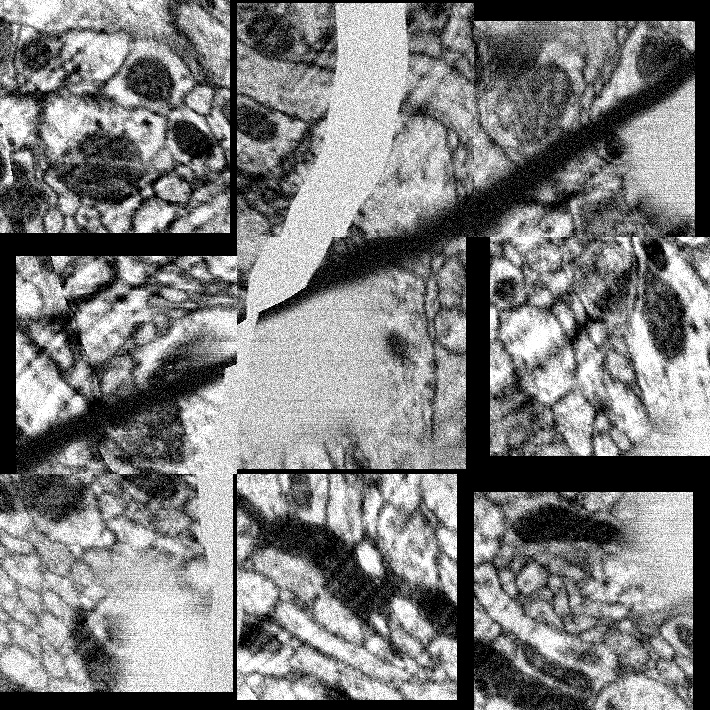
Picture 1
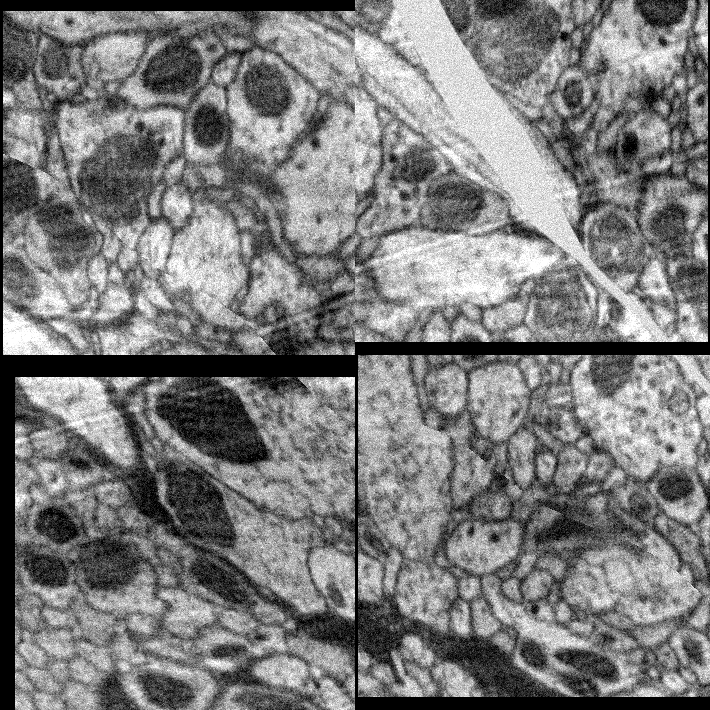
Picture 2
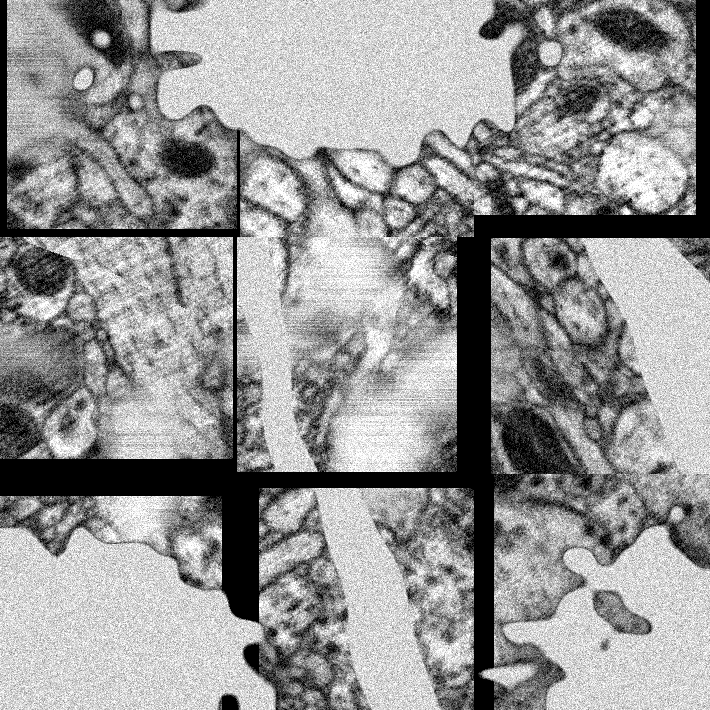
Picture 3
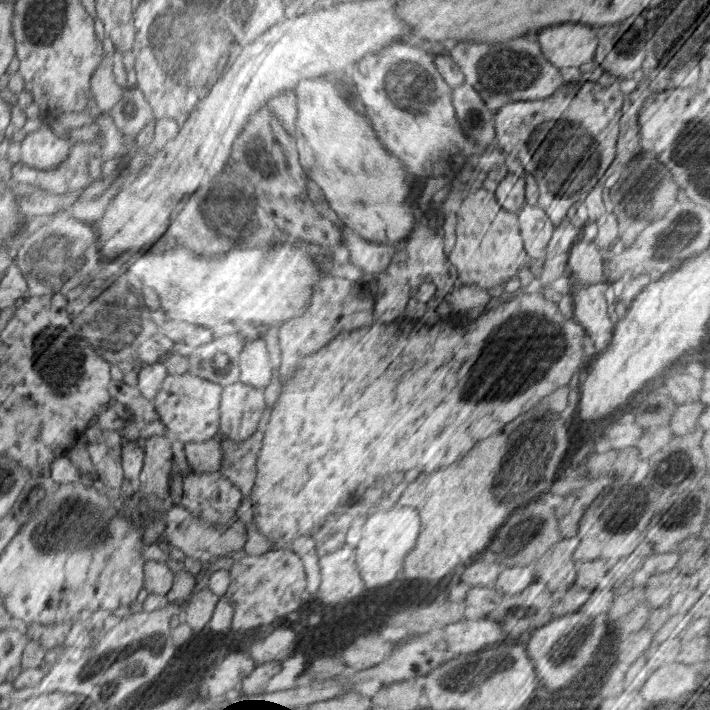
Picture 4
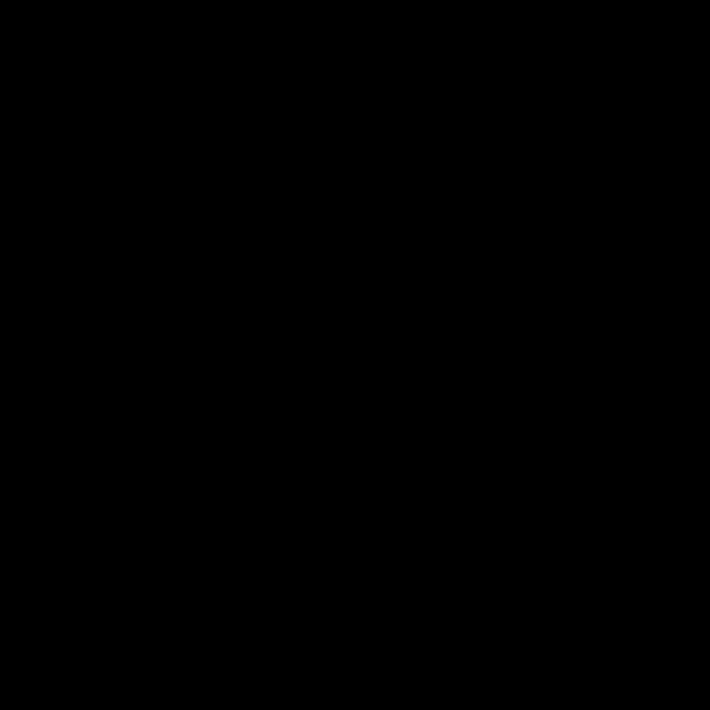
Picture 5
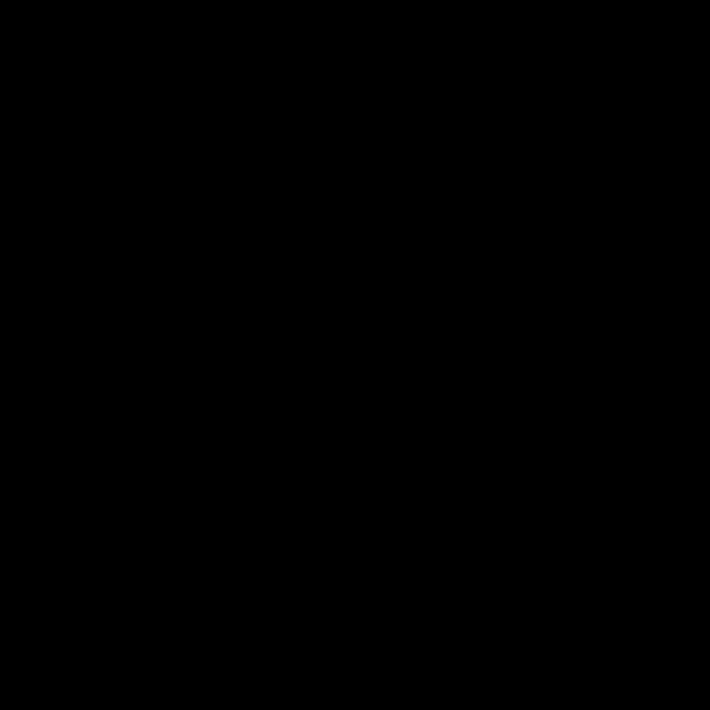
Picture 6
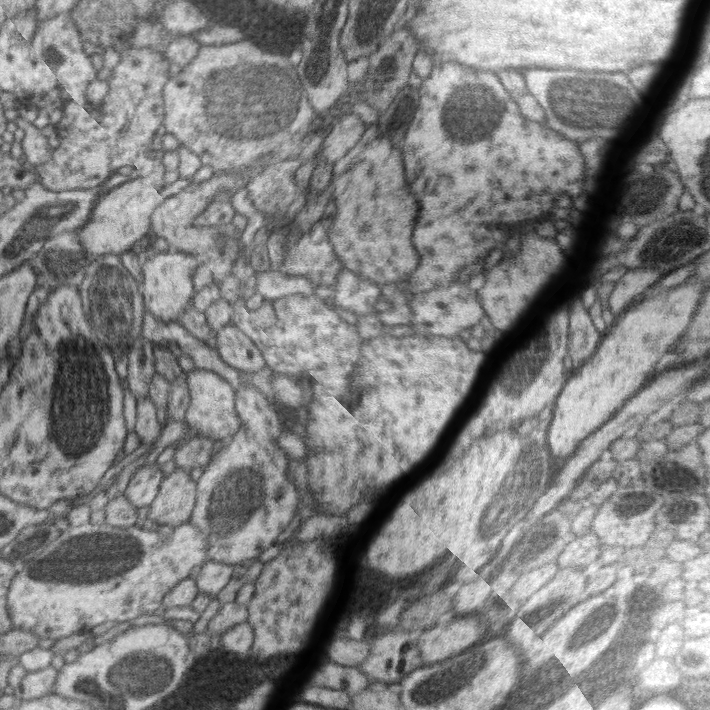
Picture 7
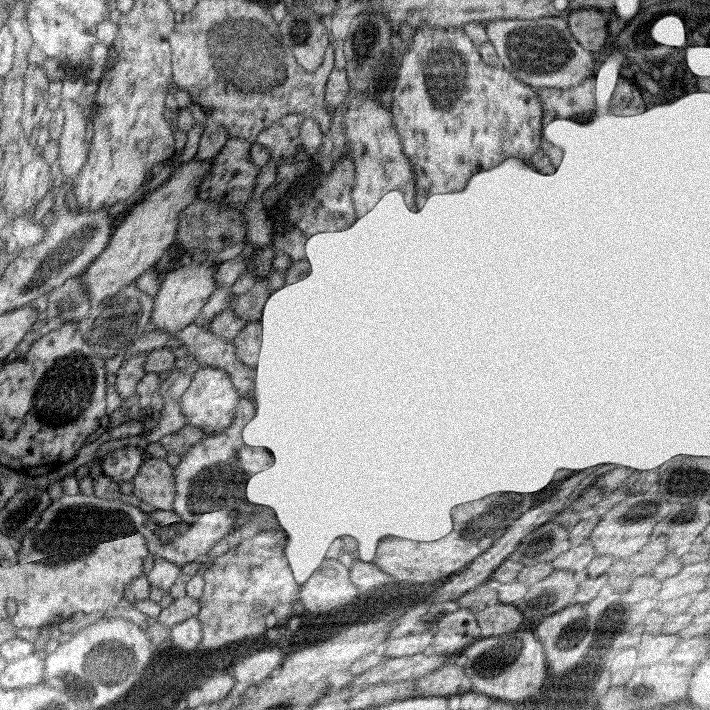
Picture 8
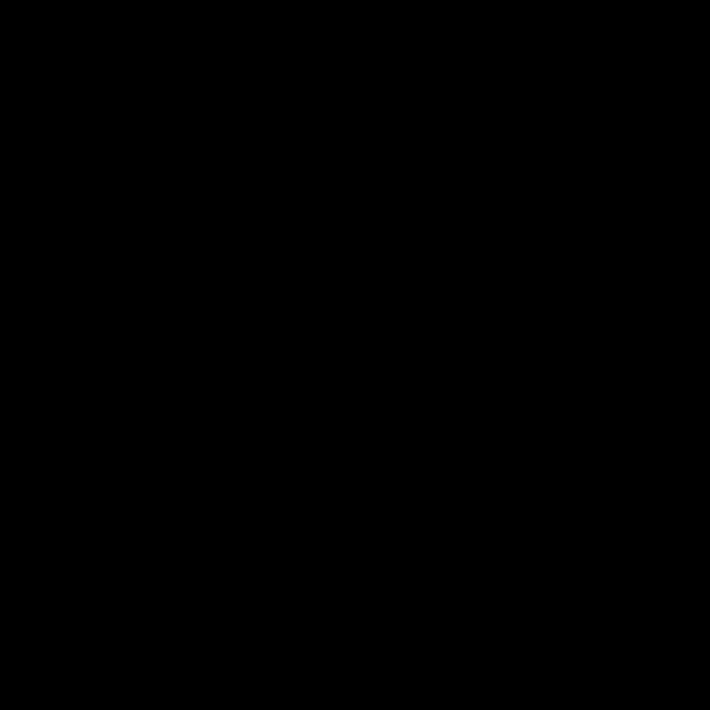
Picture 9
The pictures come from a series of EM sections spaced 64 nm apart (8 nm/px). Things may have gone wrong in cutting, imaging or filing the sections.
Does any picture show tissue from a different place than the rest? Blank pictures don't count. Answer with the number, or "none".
3

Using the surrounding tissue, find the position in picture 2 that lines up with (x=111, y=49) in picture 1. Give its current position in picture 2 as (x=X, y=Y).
(x=134, y=45)

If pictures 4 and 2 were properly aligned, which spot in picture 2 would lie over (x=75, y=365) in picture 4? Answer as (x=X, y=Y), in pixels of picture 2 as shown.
(x=595, y=372)

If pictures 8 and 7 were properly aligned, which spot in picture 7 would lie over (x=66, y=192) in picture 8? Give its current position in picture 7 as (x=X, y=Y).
(x=37, y=177)

